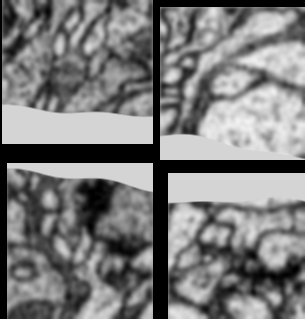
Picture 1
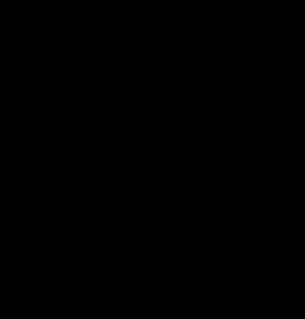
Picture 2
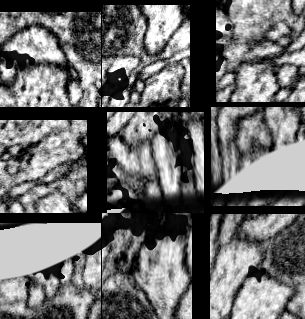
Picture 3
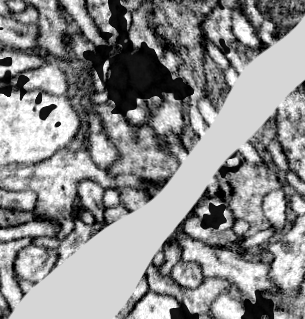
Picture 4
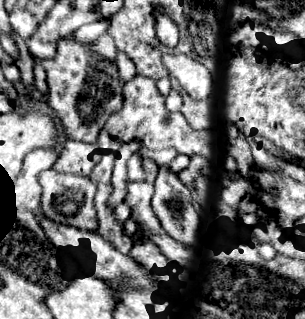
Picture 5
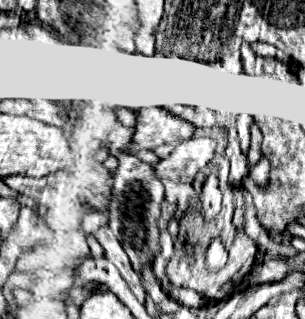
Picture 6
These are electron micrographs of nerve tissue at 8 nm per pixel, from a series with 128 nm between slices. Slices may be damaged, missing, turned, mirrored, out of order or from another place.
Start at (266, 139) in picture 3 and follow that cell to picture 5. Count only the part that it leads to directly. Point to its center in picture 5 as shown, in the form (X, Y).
(78, 160)

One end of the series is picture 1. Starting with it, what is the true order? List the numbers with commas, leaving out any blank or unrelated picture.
1, 4, 6, 5, 3

